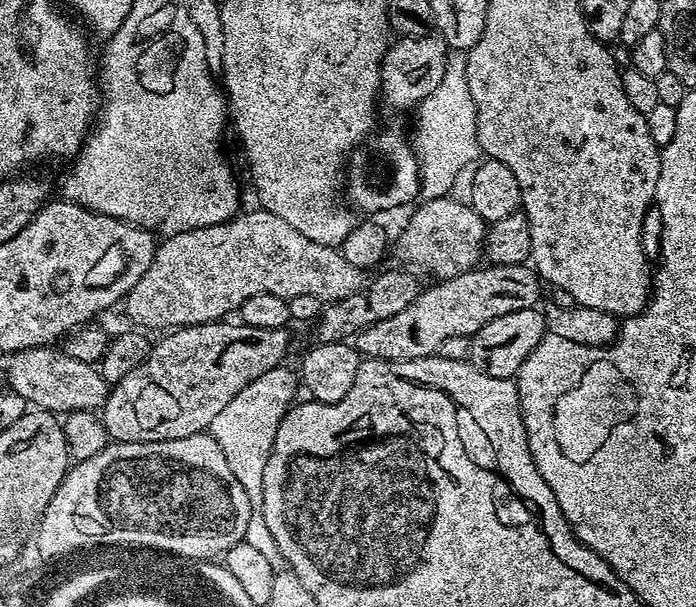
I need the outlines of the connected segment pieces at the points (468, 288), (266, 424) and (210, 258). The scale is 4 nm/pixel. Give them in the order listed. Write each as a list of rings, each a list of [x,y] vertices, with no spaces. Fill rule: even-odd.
[[[527,263],[477,266],[449,280],[436,280],[425,287],[399,314],[376,322],[354,338],[354,346],[363,357],[378,360],[413,360],[437,355],[442,338],[471,337],[486,322],[502,318],[514,310],[526,310],[541,303],[542,281],[536,269]]]
[[[281,366],[266,370],[266,374],[254,378],[241,392],[234,394],[212,423],[212,436],[218,446],[222,446],[222,454],[226,454],[230,470],[234,470],[234,478],[238,478],[253,506],[262,502],[262,474],[266,474],[266,458],[270,458],[282,418],[297,399],[296,388],[298,392],[298,376],[293,369],[291,372],[288,366]]]
[[[244,210],[223,224],[202,226],[161,239],[150,262],[150,270],[138,278],[122,304],[129,318],[136,323],[133,325],[144,330],[175,330],[191,324],[220,322],[227,317],[224,316],[227,312],[235,313],[242,302],[254,294],[278,294],[278,298],[283,300],[299,298],[301,294],[314,294],[314,298],[321,302],[331,302],[344,300],[350,294],[360,291],[366,280],[365,273],[350,266],[350,262],[342,258],[339,247],[331,248],[322,242],[313,242],[311,238],[306,238],[306,234],[294,230],[290,222],[278,218],[278,214],[255,211]]]

